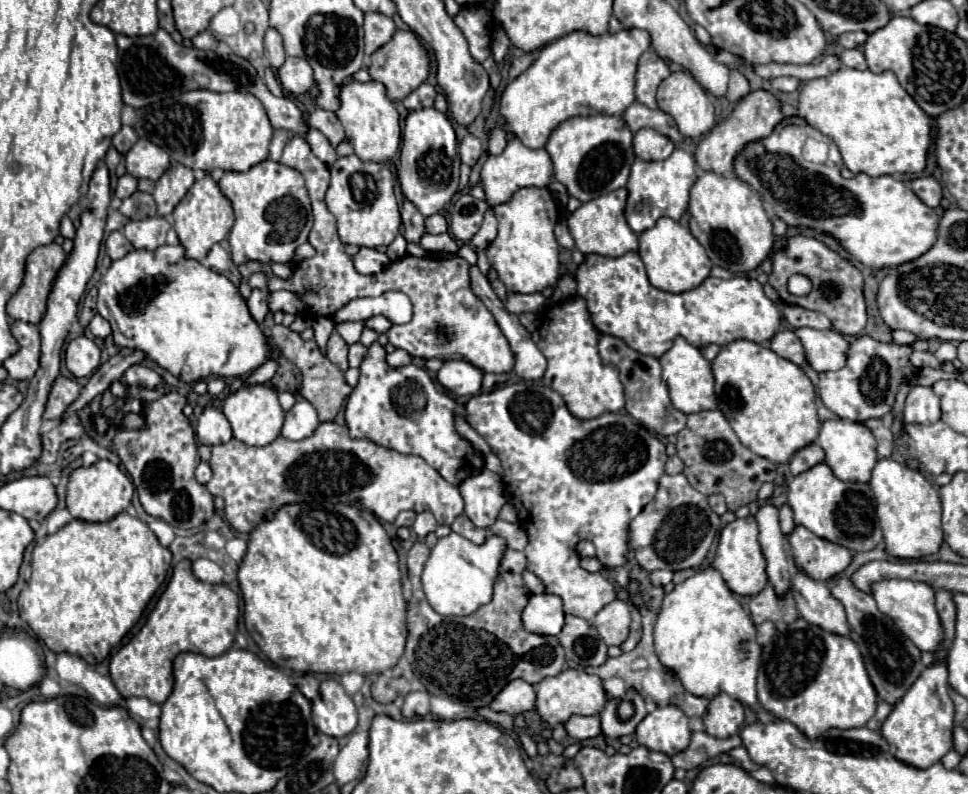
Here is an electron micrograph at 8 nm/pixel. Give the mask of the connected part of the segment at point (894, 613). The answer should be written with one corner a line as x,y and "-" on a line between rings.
886,579
882,583
874,583
872,597
878,603
878,609
890,617
896,627
920,649
920,651
940,651
944,643
944,629
940,615
934,605
934,589
928,583
912,581
912,579

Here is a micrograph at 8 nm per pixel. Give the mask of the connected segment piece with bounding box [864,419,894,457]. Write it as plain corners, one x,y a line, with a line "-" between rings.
868,419
868,421
864,421
864,425
870,427
872,435
878,441
878,455
880,457
892,457
892,453
894,453
894,435
892,435
892,431
880,419

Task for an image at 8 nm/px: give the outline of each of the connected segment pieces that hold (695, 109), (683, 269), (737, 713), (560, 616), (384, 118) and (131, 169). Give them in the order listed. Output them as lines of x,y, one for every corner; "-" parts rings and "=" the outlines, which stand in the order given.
676,71
658,87
658,105
678,123
682,135
694,139
716,127
714,105
688,71
=
662,217
652,229
646,229
640,237
638,255
646,265
648,279
654,287
668,293
686,293
694,287
700,287
706,277
710,277
712,261
706,255
706,249
692,237
692,233
682,227
678,221
=
716,695
704,715
706,733
714,737
730,737
744,725
744,707
728,695
=
542,593
530,595
528,605
522,613
522,623
526,631
536,635
558,635
564,627
564,609
558,595
=
348,81
340,91
340,109
336,111
340,123
344,125
346,139
354,147
354,153
362,161
386,163
390,161
400,147
400,115
394,101
386,95
386,87
380,81
=
138,139
132,145
132,149
124,155
124,159
126,159
126,173
136,179
146,177
156,181
170,165
168,153
148,139

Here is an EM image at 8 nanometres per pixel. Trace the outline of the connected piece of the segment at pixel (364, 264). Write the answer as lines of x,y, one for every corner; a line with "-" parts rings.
362,247
358,251
358,255
352,257
352,261
354,261
356,271
362,275
380,273
390,265
390,259
386,257
386,253
378,251
378,249
368,249
368,247

